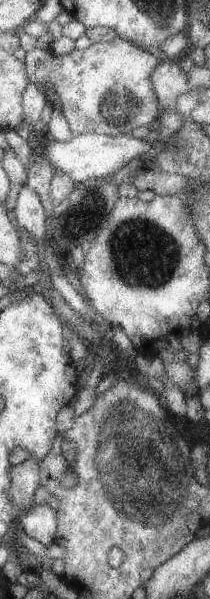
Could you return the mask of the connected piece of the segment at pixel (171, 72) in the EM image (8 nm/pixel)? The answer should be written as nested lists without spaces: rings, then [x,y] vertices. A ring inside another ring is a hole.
[[[177,58],[160,61],[150,72],[150,82],[154,85],[159,109],[162,111],[176,112],[176,99],[180,94],[189,92],[187,74],[180,68]]]

